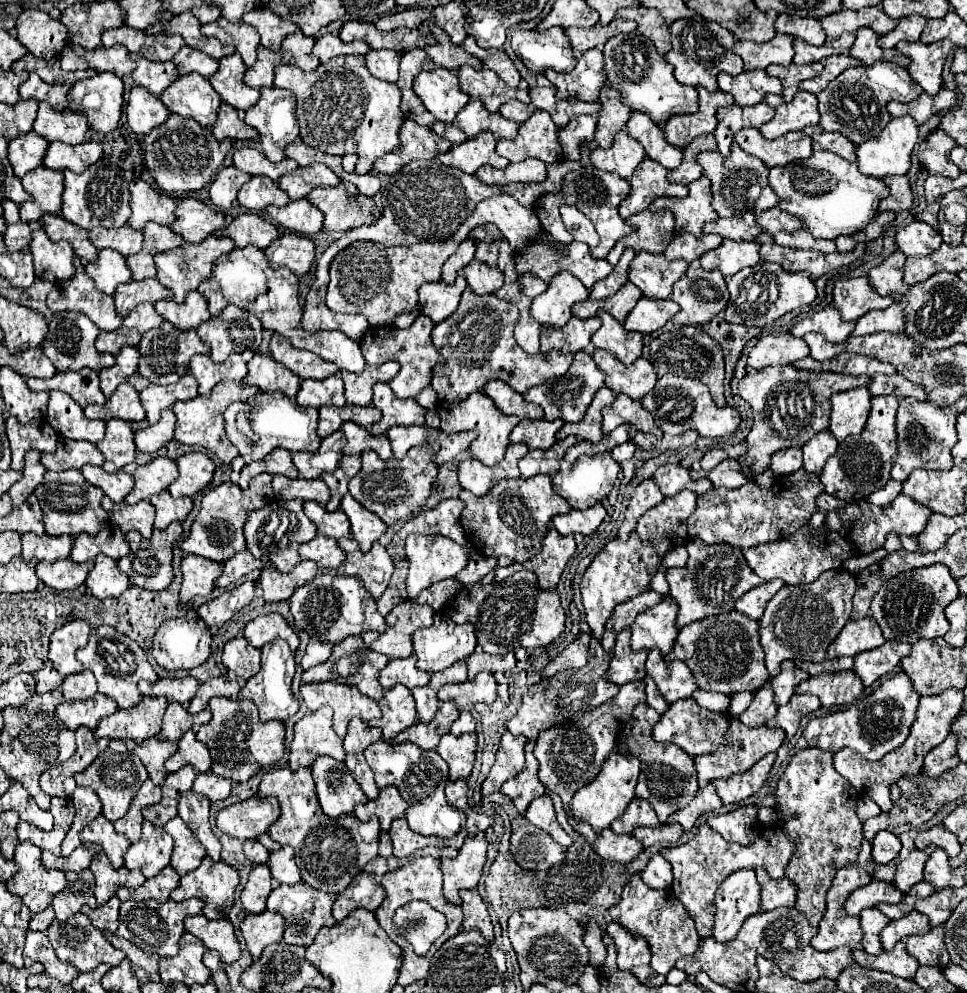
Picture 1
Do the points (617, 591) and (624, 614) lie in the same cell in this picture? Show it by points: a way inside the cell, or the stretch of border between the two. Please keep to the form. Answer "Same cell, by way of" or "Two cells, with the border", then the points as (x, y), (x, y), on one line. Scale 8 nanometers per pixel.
Two cells, with the border (601, 641), (604, 635), (606, 620), (610, 619), (614, 608), (642, 592), (651, 590)

